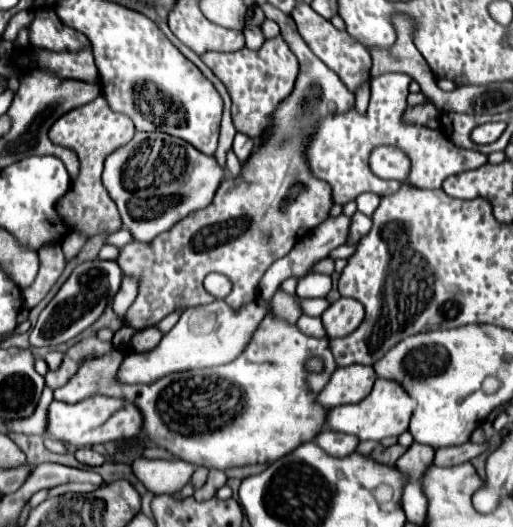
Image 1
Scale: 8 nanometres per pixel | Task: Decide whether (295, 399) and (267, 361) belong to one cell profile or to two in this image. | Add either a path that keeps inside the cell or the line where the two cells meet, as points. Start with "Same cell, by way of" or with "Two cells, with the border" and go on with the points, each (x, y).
Same cell, by way of (291, 369)

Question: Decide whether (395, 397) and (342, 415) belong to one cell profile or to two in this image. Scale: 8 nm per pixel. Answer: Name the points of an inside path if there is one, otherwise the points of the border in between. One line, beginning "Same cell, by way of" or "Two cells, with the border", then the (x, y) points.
Same cell, by way of (371, 418)

